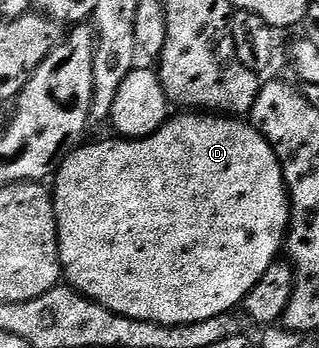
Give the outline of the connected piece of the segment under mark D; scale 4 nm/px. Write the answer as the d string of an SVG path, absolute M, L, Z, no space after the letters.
M182 112L182 115L171 117L162 127L154 134L148 135L147 138L128 139L121 136L113 136L107 142L90 142L79 145L77 148L70 151L65 158L62 159L61 166L56 171L56 177L53 179L52 193L54 196L54 211L58 217L58 254L62 258L62 273L65 281L69 283L73 289L79 294L84 294L91 298L94 302L99 302L100 305L106 306L112 312L123 314L129 318L136 320L148 320L149 322L159 322L165 326L182 326L185 322L203 322L209 318L229 315L230 309L233 306L241 307L245 303L248 292L252 292L252 288L266 272L270 266L275 265L279 261L278 253L283 253L284 243L288 238L288 231L292 221L292 199L288 193L286 184L286 176L282 173L282 163L278 161L278 154L274 151L269 140L256 129L249 121L243 120L238 116L219 116L214 112Z

